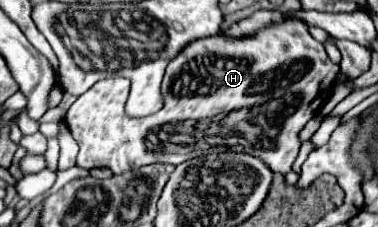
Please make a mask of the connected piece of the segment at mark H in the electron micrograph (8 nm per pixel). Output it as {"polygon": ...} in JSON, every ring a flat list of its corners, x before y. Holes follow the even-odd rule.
{"polygon":[[300,21,262,29,244,41,230,41,220,35,192,41,166,67,162,81,166,103,160,113,140,119,128,117,124,103,130,81,124,77,108,83,106,79,98,81,72,103,66,123,80,147,76,165,82,169,110,167,118,175,158,161,180,165,210,153,236,151,262,159,272,173,286,175,300,149,298,131,330,95,338,69,328,59,324,45],[256,109,258,115,254,115],[244,111,252,113,250,121,240,115],[202,119,220,119,218,135,200,133,196,123],[258,119,264,121,262,127,256,125]]}

